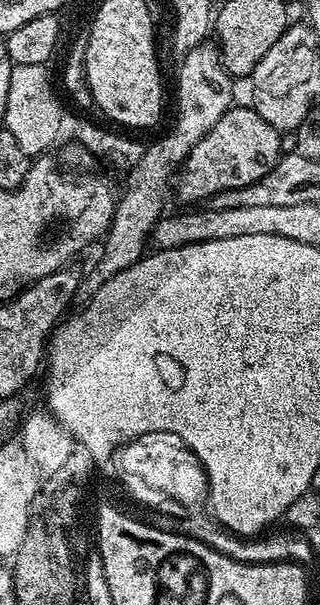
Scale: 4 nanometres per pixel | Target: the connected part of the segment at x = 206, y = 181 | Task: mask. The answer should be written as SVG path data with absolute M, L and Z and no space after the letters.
M250 107L230 108L212 125L212 129L188 153L176 175L176 195L186 202L186 205L198 205L201 199L213 200L221 191L231 191L237 187L247 187L260 177L264 177L273 169L283 154L284 148L280 140L280 132L260 113Z

